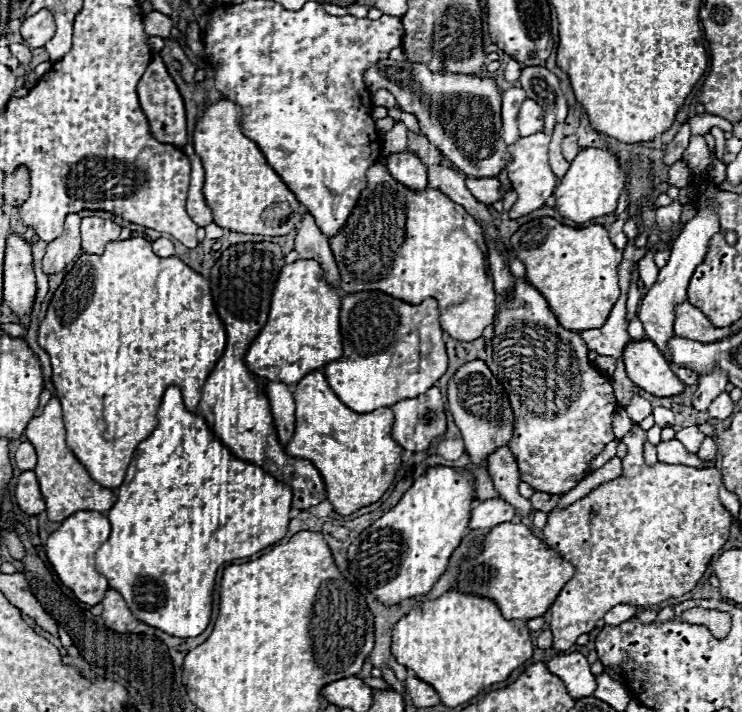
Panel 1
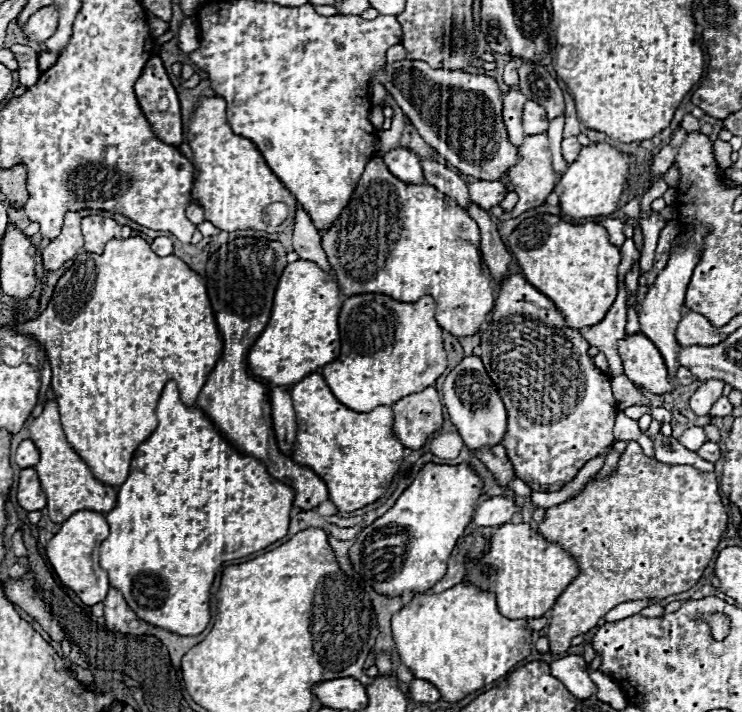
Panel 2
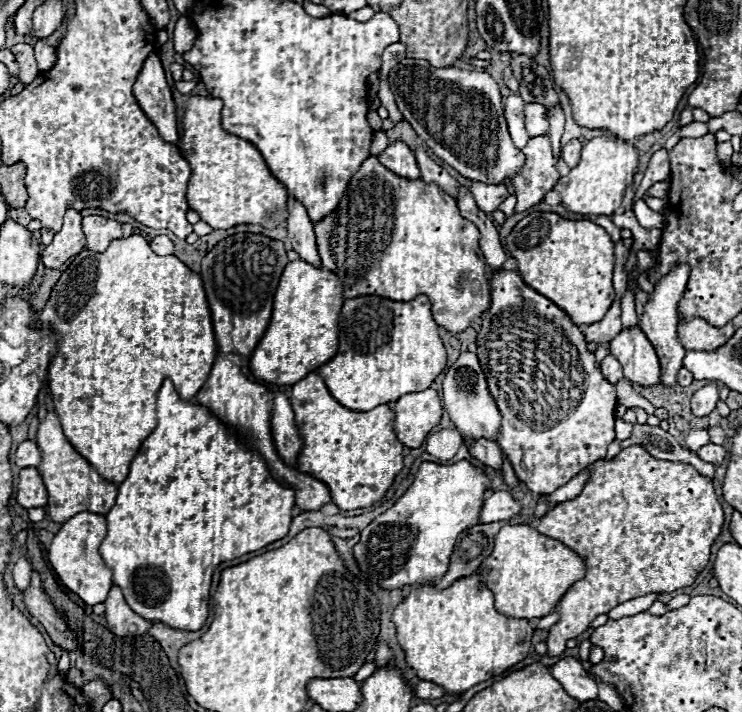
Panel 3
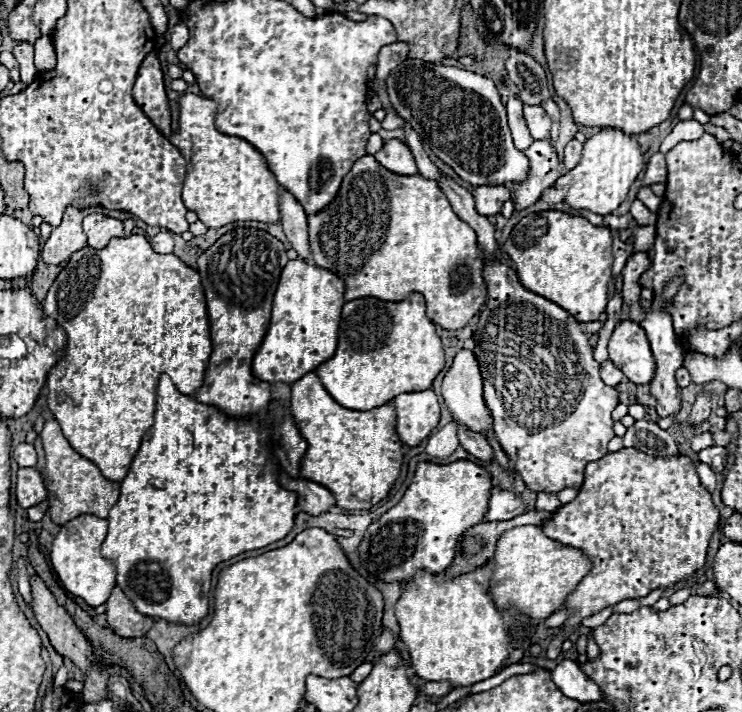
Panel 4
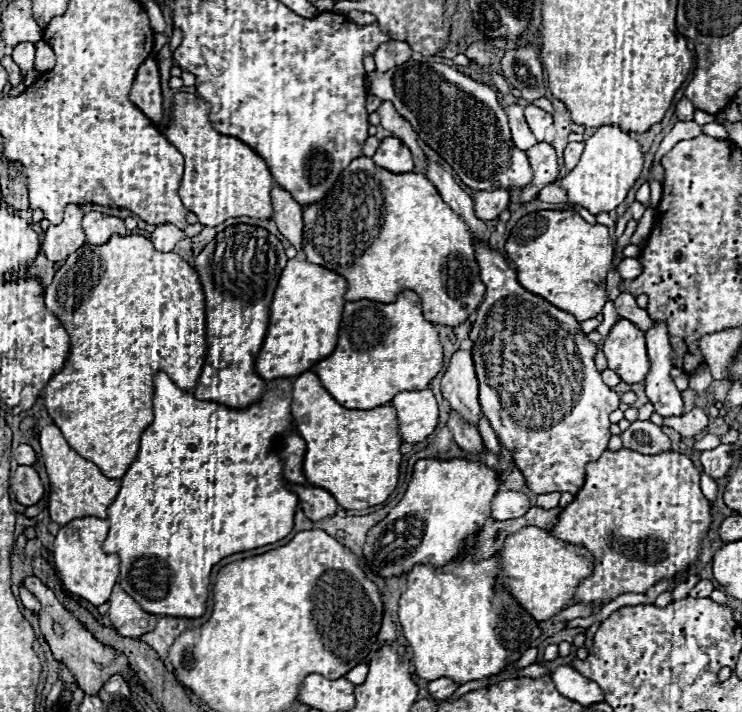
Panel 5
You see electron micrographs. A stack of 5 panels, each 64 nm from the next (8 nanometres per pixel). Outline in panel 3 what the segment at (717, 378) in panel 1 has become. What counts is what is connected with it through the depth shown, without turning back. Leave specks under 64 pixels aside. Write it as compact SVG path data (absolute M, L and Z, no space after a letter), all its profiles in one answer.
M710 382L704 388L694 392L690 406L692 406L694 416L702 418L702 416L708 416L716 408L716 402L718 402L718 384Z

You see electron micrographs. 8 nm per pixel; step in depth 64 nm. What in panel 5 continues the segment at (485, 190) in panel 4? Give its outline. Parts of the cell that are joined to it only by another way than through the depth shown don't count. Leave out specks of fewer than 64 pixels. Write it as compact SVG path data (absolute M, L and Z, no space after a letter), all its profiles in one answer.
M478 190L474 194L474 212L480 220L496 220L500 212L510 204L508 190Z

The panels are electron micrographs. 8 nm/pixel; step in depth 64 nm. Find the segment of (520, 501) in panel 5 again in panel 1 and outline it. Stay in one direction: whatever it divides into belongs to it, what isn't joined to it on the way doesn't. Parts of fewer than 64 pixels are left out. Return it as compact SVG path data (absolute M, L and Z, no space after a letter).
M490 498L480 502L476 508L472 508L472 518L468 528L476 530L476 528L494 528L496 524L502 522L510 522L514 518L514 508L500 500L500 498Z

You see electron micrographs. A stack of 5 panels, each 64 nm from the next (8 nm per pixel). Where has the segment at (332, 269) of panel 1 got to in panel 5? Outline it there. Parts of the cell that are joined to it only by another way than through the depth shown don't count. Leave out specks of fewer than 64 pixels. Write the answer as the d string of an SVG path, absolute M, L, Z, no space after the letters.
M280 186L272 190L272 206L278 230L290 240L290 244L296 250L302 250L302 234L304 234L304 222L302 222L302 206Z

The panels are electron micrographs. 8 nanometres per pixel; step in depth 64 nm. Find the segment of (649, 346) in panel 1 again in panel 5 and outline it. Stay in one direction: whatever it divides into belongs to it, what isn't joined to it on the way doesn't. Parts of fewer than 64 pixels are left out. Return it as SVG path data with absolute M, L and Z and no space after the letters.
M620 318L612 326L608 338L604 340L604 354L608 358L608 366L616 370L624 382L636 384L646 380L650 370L646 338L644 332L630 320Z

